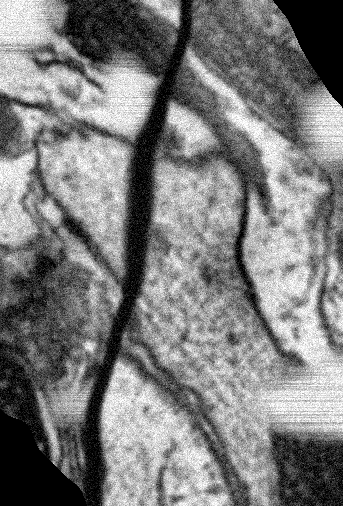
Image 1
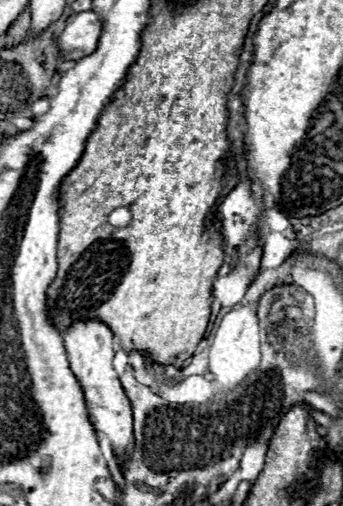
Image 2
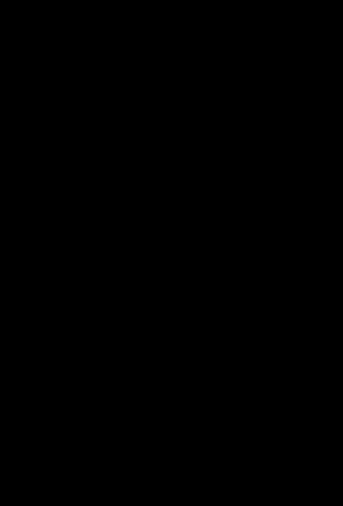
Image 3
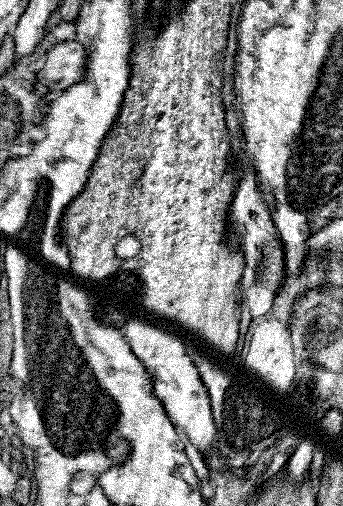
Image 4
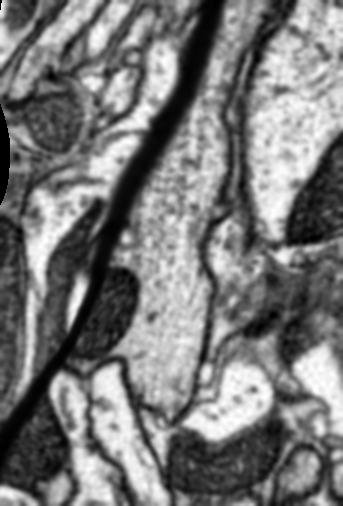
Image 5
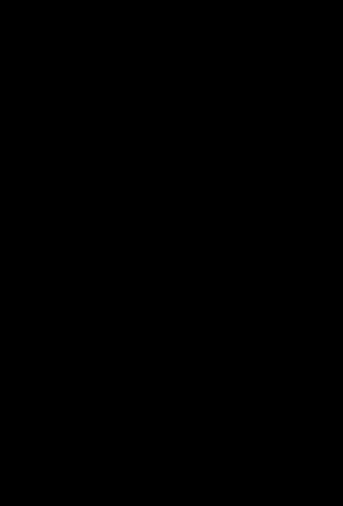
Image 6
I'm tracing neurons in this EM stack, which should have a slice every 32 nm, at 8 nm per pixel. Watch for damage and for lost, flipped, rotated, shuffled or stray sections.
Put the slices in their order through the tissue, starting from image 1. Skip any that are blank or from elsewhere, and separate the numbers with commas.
1, 5, 4, 2

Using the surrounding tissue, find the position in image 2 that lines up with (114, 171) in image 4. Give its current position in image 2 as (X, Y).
(116, 142)

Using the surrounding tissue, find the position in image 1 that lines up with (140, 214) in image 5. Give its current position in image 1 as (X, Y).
(169, 270)

